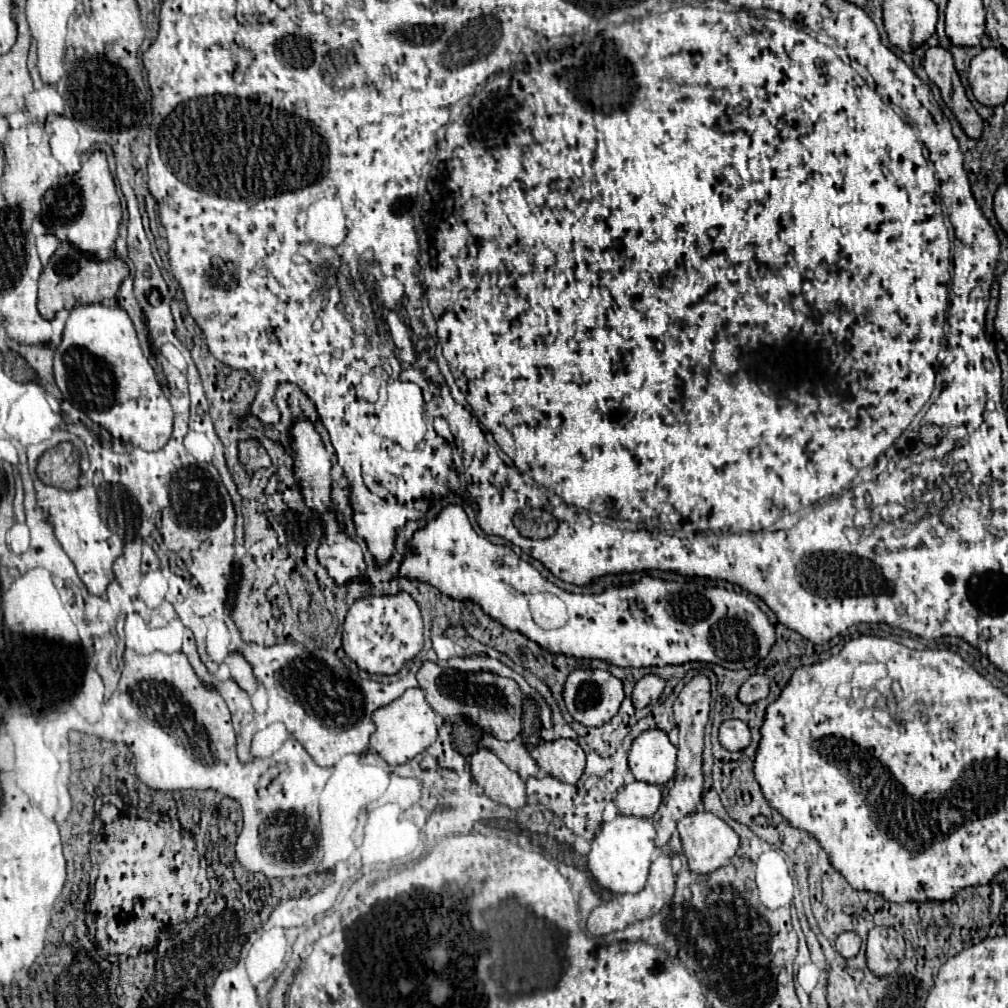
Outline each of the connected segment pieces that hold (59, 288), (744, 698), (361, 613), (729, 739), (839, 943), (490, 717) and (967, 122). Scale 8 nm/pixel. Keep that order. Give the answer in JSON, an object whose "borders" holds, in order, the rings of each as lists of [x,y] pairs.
{"borders":[[[[60,244],[40,274],[38,312],[44,320],[52,320],[54,314],[62,308],[72,310],[78,304],[98,304],[104,302],[104,298],[112,300],[118,294],[118,288],[126,276],[128,266],[118,258],[96,262],[78,252],[78,248],[70,244]]],[[[754,674],[750,676],[738,690],[738,700],[742,704],[754,704],[762,698],[768,696],[768,688],[770,688],[770,682],[764,674]]],[[[400,592],[394,596],[364,596],[350,606],[346,614],[342,648],[346,656],[358,664],[360,670],[370,674],[396,674],[408,660],[412,660],[424,646],[424,626],[418,604],[410,594]]],[[[726,720],[720,724],[718,740],[726,750],[738,752],[750,744],[750,730],[742,720]]],[[[854,932],[840,934],[836,938],[836,942],[834,942],[834,950],[840,956],[844,956],[844,958],[854,958],[858,954],[858,950],[860,950],[860,938],[858,938],[858,934],[854,934]]],[[[424,662],[418,670],[418,682],[426,692],[426,702],[442,718],[464,716],[470,720],[470,724],[482,728],[498,740],[514,740],[520,734],[522,700],[520,688],[512,678],[502,678],[490,672],[466,674],[452,668],[440,668],[434,662]]],[[[940,46],[928,48],[924,70],[926,70],[928,78],[940,88],[944,104],[952,110],[952,114],[960,122],[966,136],[980,138],[982,130],[984,130],[984,122],[978,116],[978,112],[974,110],[974,106],[970,104],[970,100],[966,98],[966,92],[960,84],[956,68],[954,68],[952,54]]]]}

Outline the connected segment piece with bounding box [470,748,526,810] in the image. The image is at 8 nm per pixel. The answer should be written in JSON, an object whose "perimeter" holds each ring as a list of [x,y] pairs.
{"perimeter":[[[480,748],[470,756],[470,772],[474,780],[484,788],[484,794],[498,804],[518,810],[526,804],[526,788],[522,778],[506,768],[498,756],[490,750]]]}

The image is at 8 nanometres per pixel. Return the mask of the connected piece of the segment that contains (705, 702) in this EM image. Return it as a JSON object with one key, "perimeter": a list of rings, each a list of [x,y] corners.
{"perimeter":[[[694,676],[684,690],[678,694],[674,702],[674,720],[680,730],[680,742],[678,742],[678,760],[676,760],[676,774],[674,778],[664,784],[662,788],[662,804],[658,812],[652,816],[654,828],[658,832],[656,836],[656,848],[662,850],[670,836],[676,830],[676,824],[680,818],[692,814],[698,804],[702,802],[702,746],[704,746],[704,726],[708,722],[708,712],[710,712],[710,682],[706,676]]]}

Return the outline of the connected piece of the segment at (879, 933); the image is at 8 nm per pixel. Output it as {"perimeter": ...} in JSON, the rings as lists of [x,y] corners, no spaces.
{"perimeter":[[[876,926],[868,932],[866,962],[874,976],[890,976],[898,970],[900,960],[904,958],[904,938],[886,926]]]}

